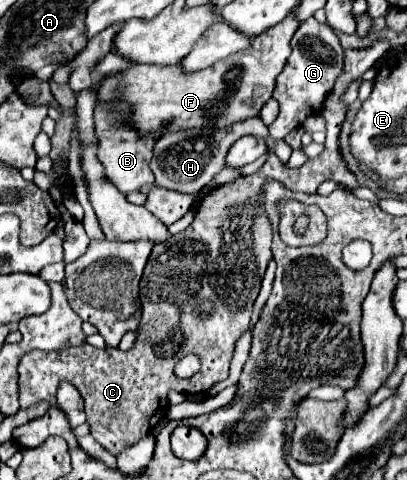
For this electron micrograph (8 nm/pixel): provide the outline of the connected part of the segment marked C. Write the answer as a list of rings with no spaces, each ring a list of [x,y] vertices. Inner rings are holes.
[[[376,42],[366,50],[344,52],[344,70],[336,80],[336,88],[328,94],[321,112],[326,121],[326,150],[320,156],[310,158],[304,166],[292,170],[270,152],[268,162],[256,174],[242,176],[240,180],[210,192],[200,202],[194,222],[184,232],[154,246],[140,280],[142,314],[136,342],[128,352],[118,348],[98,350],[90,344],[54,352],[32,350],[24,354],[18,364],[20,406],[26,408],[40,400],[52,400],[54,406],[60,380],[70,380],[84,398],[92,436],[116,456],[160,424],[168,408],[166,392],[170,388],[176,388],[182,394],[200,394],[210,390],[216,382],[226,380],[234,344],[238,336],[250,328],[252,304],[260,292],[264,270],[272,258],[270,222],[264,214],[264,206],[260,204],[262,184],[268,176],[272,176],[286,188],[306,194],[316,194],[316,188],[324,180],[354,180],[354,186],[358,186],[356,176],[348,172],[338,150],[338,134],[348,112],[348,106],[340,102],[340,96],[348,84],[372,68],[388,48],[388,42]],[[188,352],[196,352],[202,358],[202,370],[188,380],[178,380],[172,370]]]

